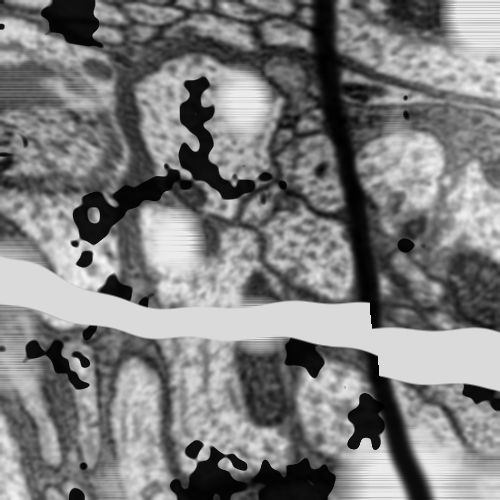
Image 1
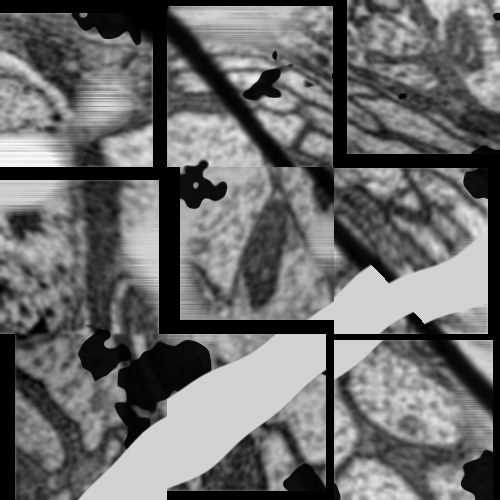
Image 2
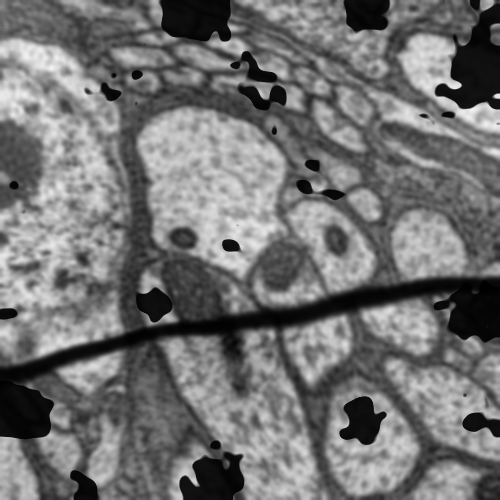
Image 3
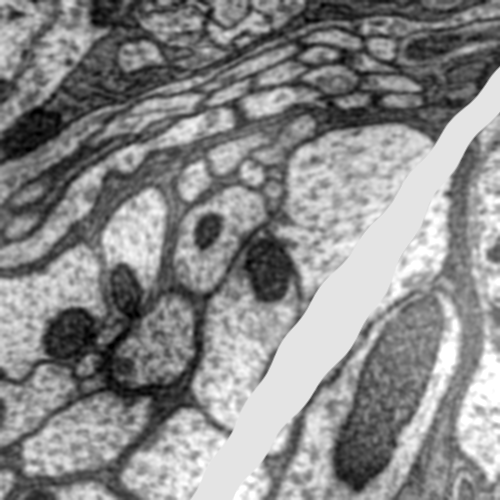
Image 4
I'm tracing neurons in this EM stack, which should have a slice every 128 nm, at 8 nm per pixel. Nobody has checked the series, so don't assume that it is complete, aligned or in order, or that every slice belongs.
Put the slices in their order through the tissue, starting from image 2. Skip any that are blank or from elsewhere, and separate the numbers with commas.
2, 4, 3, 1

